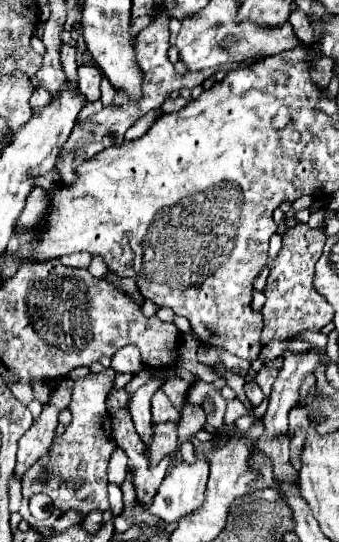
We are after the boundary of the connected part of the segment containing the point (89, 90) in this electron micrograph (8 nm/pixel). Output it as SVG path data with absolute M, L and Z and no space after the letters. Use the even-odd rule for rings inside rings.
M81 64L79 66L79 90L87 96L89 102L95 102L101 98L99 84L101 84L101 72L93 64Z

